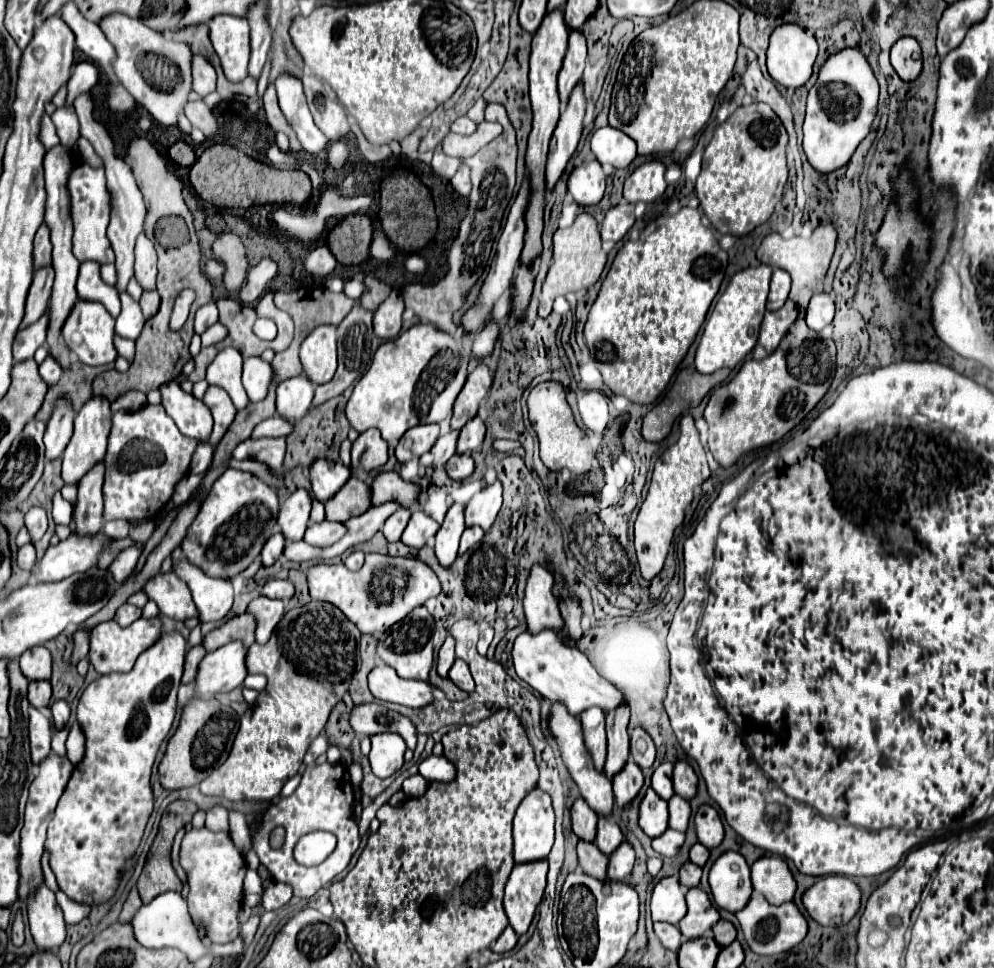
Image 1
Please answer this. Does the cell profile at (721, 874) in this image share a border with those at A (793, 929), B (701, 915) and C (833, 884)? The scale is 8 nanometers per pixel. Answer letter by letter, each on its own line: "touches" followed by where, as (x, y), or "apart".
A: touches (746, 904)
B: touches (714, 903)
C: apart

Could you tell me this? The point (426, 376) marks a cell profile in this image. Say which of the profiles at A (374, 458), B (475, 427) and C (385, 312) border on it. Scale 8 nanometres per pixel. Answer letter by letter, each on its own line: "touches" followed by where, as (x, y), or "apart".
A: touches (381, 436)
B: apart
C: touches (396, 336)

